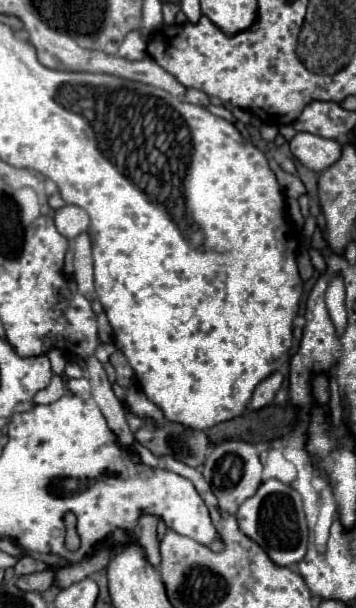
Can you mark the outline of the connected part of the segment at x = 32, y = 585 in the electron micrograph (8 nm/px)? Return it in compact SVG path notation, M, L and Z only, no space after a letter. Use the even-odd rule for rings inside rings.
M47 568L43 572L33 572L33 574L21 576L17 580L17 586L25 592L45 592L53 582L55 582L55 572L51 568Z

